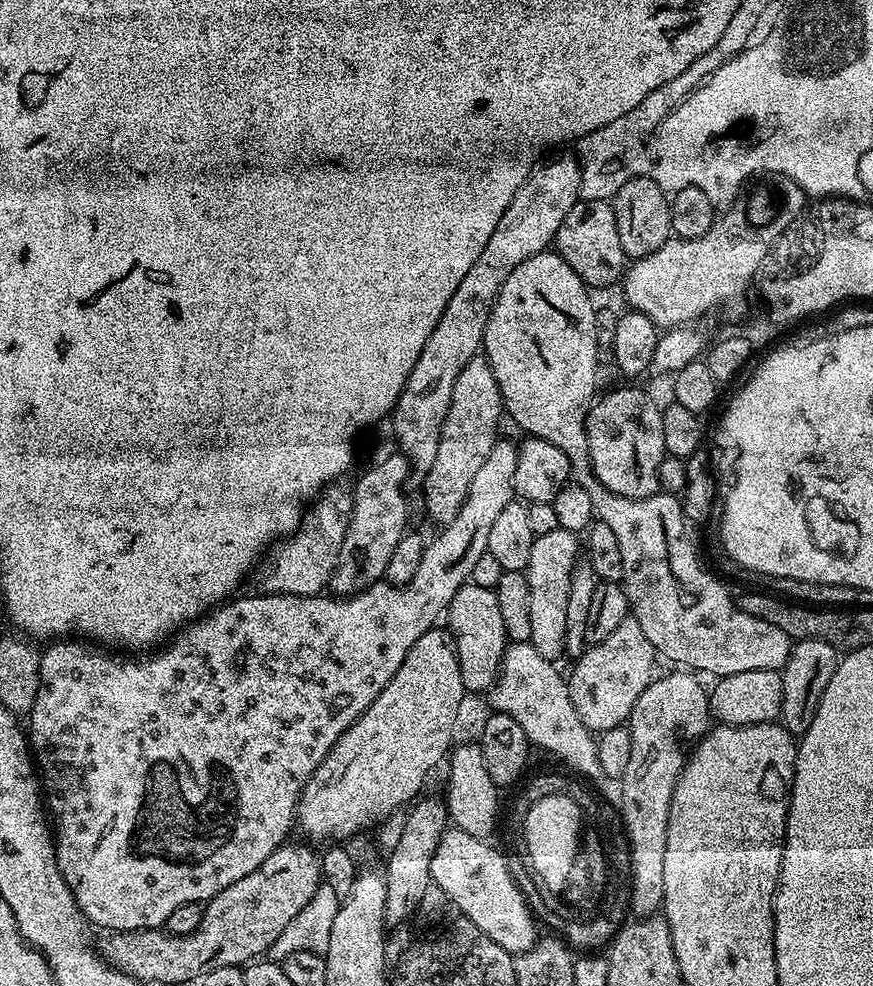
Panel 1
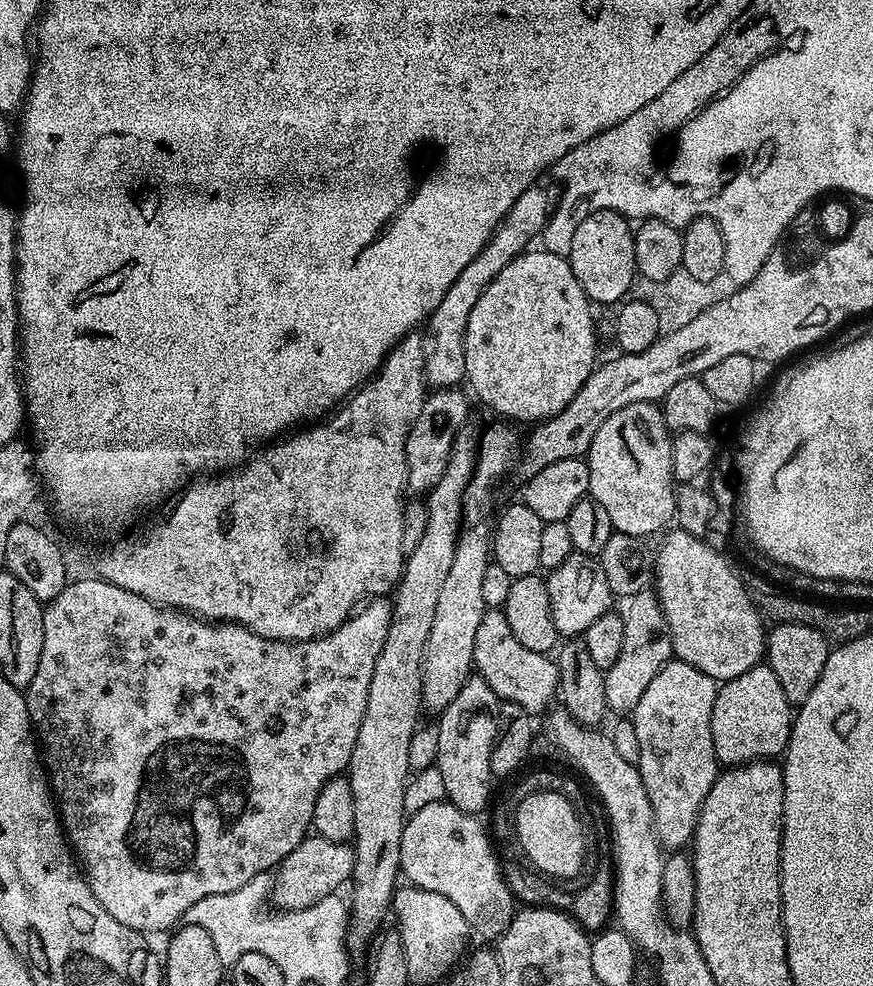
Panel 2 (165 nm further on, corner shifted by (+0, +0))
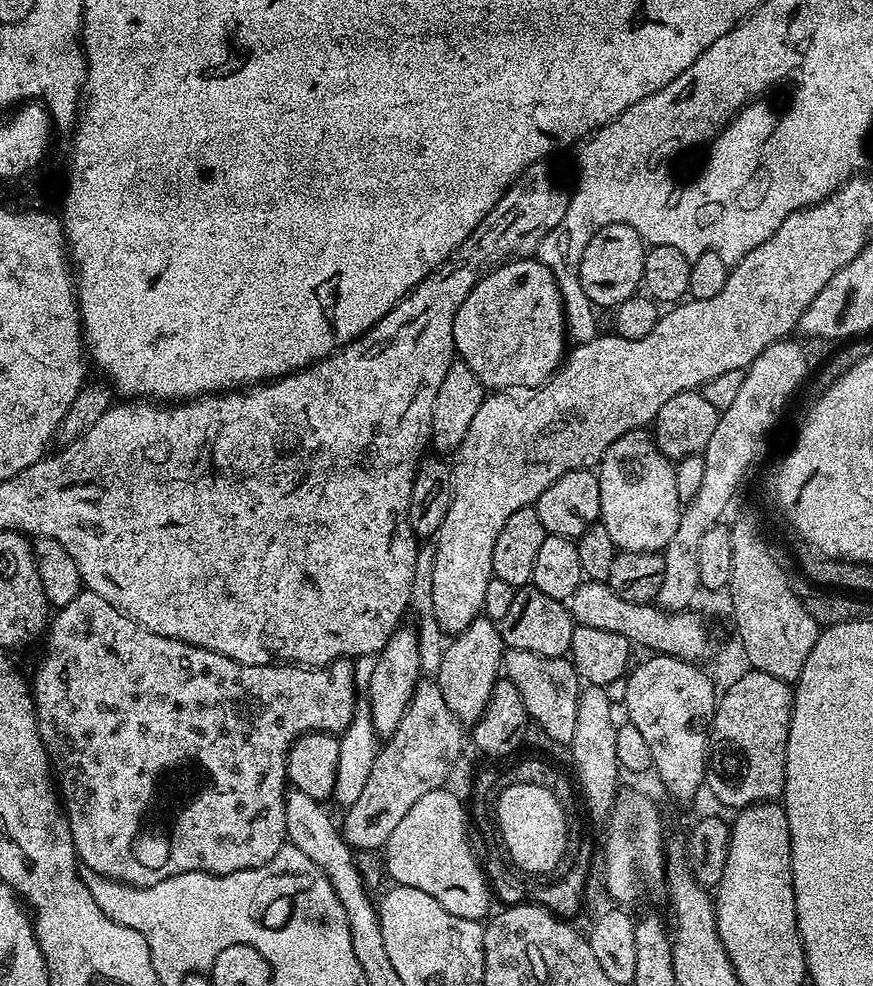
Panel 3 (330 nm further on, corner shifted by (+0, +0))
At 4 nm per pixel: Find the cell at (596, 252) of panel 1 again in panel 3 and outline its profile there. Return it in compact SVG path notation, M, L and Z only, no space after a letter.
M607 224L590 238L586 250L582 250L580 281L586 298L597 309L614 310L626 298L637 295L644 279L644 253L646 241L638 230L629 224Z

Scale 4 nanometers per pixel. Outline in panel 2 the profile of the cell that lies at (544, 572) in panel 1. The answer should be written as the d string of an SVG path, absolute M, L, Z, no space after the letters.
M573 551L556 568L547 573L546 583L550 594L550 614L554 618L557 633L564 638L576 638L583 634L602 614L613 611L614 597L602 574L599 559Z

